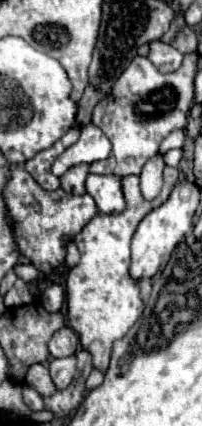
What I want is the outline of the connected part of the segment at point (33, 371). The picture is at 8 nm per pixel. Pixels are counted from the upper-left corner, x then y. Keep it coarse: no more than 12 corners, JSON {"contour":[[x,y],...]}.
{"contour":[[33,364],[25,384],[43,398],[57,392],[47,366]]}

